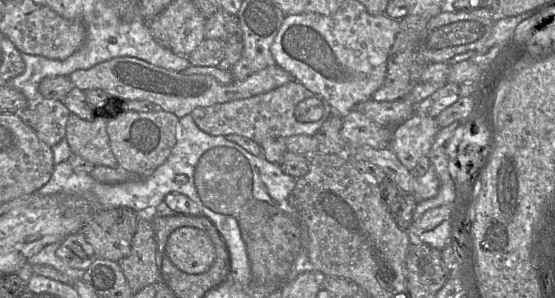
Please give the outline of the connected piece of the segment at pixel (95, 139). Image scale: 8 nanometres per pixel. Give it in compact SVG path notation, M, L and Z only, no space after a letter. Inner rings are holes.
M70 113L66 123L65 138L72 154L76 154L94 166L118 167L106 131L108 119L96 117L83 120Z

